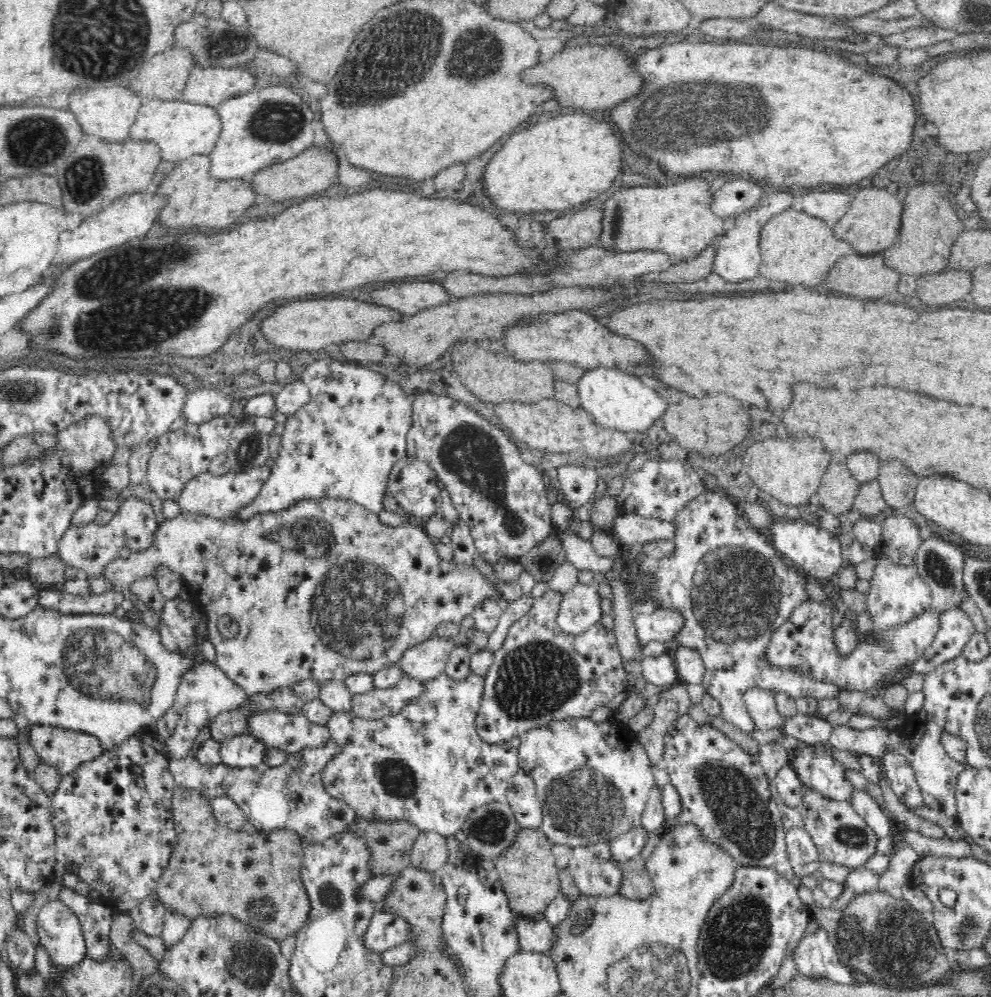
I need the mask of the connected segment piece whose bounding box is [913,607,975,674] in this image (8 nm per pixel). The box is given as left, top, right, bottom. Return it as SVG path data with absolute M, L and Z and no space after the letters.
M957 607L938 612L940 626L934 642L922 654L922 658L914 664L913 670L922 674L930 673L945 662L960 656L975 627L966 614Z

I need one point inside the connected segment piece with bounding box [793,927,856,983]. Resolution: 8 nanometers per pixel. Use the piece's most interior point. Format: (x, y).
(815, 955)

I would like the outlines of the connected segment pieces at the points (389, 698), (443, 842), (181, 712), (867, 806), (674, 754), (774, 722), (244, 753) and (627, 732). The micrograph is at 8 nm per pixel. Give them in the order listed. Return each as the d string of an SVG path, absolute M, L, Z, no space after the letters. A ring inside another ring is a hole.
M372 689L364 694L354 694L350 703L356 715L371 719L395 712L403 705L394 689Z
M420 831L410 851L411 864L424 870L440 871L447 859L447 837L438 831Z
M196 663L188 665L180 675L180 684L177 689L174 703L159 717L148 724L148 732L152 732L160 742L160 752L166 757L181 759L187 757L192 747L192 742L220 713L238 712L250 706L253 699L230 679L224 669L216 664Z
M853 788L849 800L854 808L870 823L870 827L880 835L880 838L893 832L895 825L890 821L889 814L882 810L868 791Z
M684 716L675 722L666 734L663 757L666 760L669 782L678 789L682 797L682 814L675 822L698 824L711 840L722 844L739 865L770 866L780 874L796 880L786 847L786 831L781 819L783 811L772 794L770 780L762 766L762 760L758 760L758 753L746 752L724 732L708 723L700 724L696 719Z
M750 687L743 700L749 709L750 716L756 721L757 729L782 728L774 691L763 687Z
M247 733L219 743L222 763L234 768L259 765L262 763L263 750L263 744Z
M591 716L551 720L522 734L517 755L519 770L534 781L538 798L542 801L544 822L541 831L552 846L594 847L599 842L611 842L642 823L649 792L655 785L650 769L653 762L638 734L616 716L603 721Z

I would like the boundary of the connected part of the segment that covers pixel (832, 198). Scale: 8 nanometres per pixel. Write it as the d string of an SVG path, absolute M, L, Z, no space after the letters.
M843 188L836 191L809 191L799 199L798 206L804 212L821 218L828 224L835 224L851 205L851 196Z

